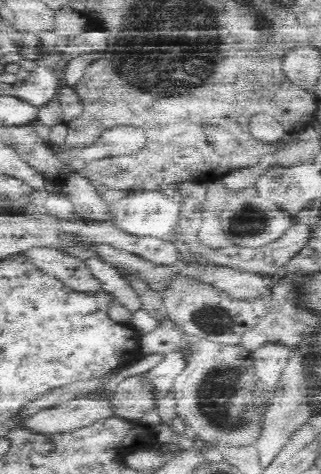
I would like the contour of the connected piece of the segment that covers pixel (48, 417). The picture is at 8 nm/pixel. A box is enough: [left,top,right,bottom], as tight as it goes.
[21,395,115,434]

